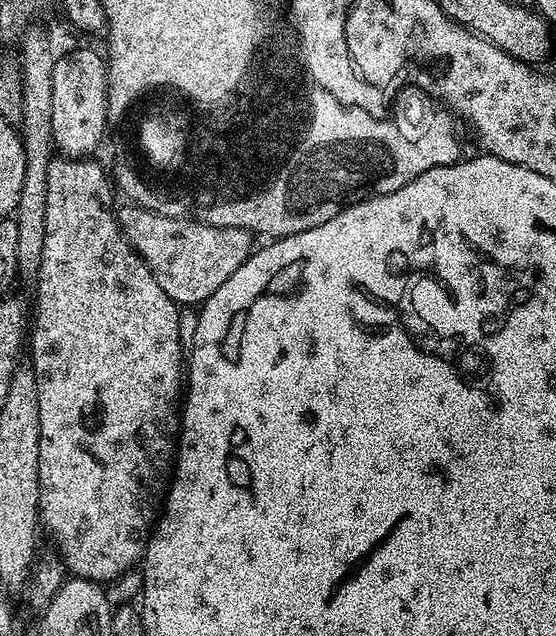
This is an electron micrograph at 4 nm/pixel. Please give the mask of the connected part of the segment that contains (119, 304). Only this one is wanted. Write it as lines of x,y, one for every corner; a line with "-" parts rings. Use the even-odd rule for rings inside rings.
55,156
49,161
47,168
47,220
45,221
45,235
43,236
43,260
39,264
39,272
35,279
35,287
37,286
37,306
35,302
35,313
31,318
31,337
27,342
27,350
33,353
31,365
34,372
37,374
37,387
39,388
39,508
41,509
40,525
49,534
53,534
53,542
57,545
56,553
59,555
64,569
68,571
74,578
89,578
92,582
102,584
110,584
121,578
124,574
132,571
145,557
145,546
149,543
149,535
151,527
155,522
155,515
162,509
166,493
169,489
171,481
171,471
175,466
175,443
179,438
181,429
181,410
179,407
183,402
183,354
181,351
183,345
180,338
180,314
177,303
172,302
167,296
167,292
163,292
163,288
159,288
159,284
155,280
155,276
151,272
151,268
147,268
147,264
133,251
132,244
125,239
125,233
121,231
121,226
117,223
117,215
114,210
115,201
113,202
113,194
115,195
114,187
111,185
110,175
100,166
99,163
93,162
92,157
88,158
66,158
64,156

